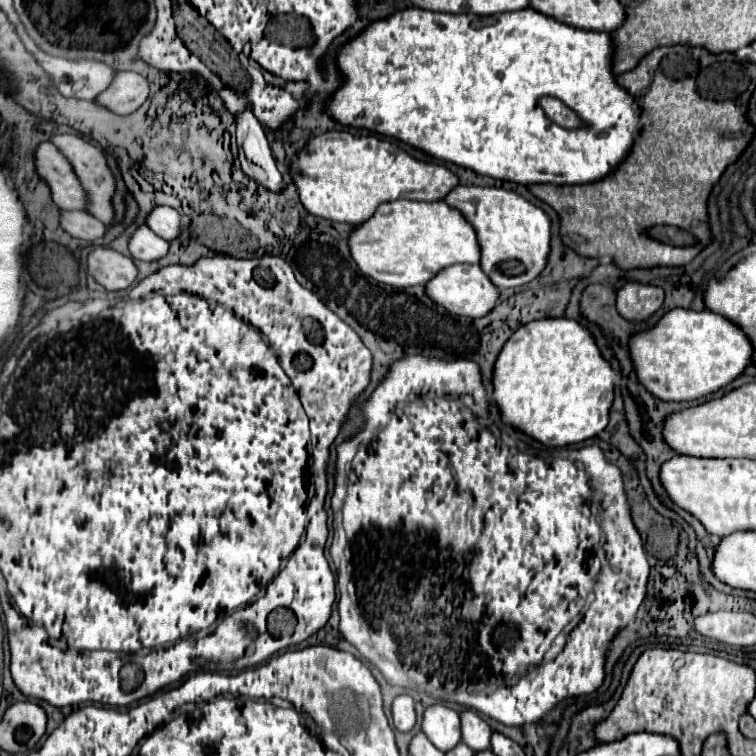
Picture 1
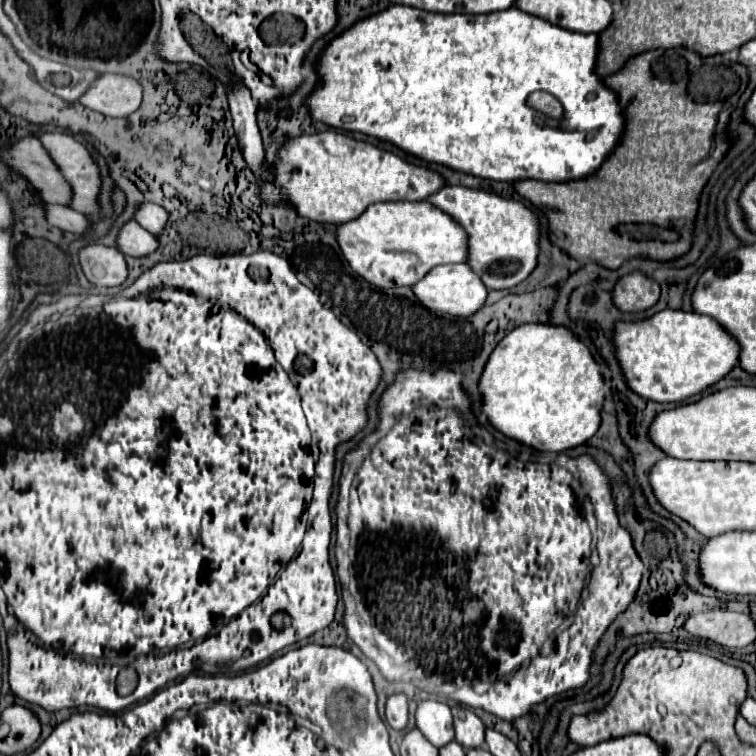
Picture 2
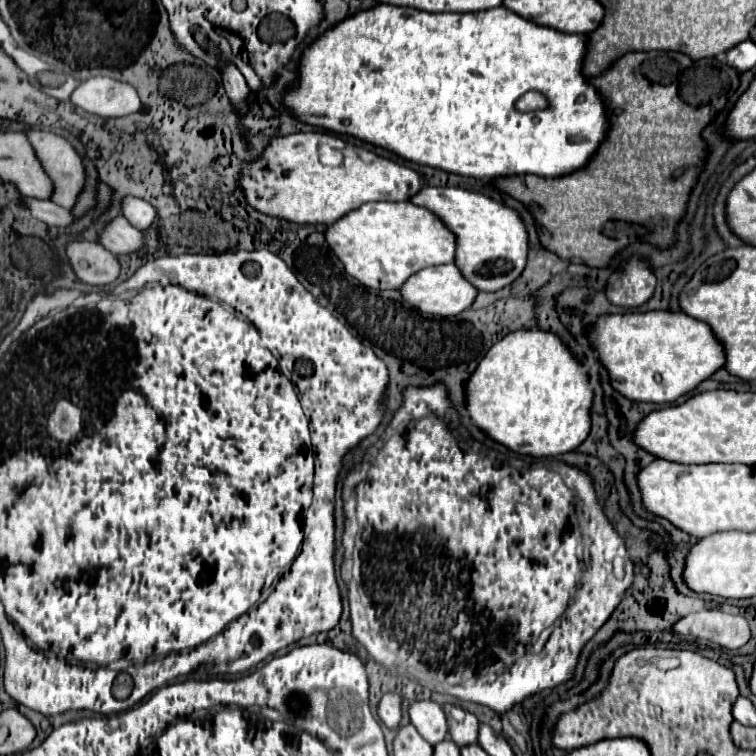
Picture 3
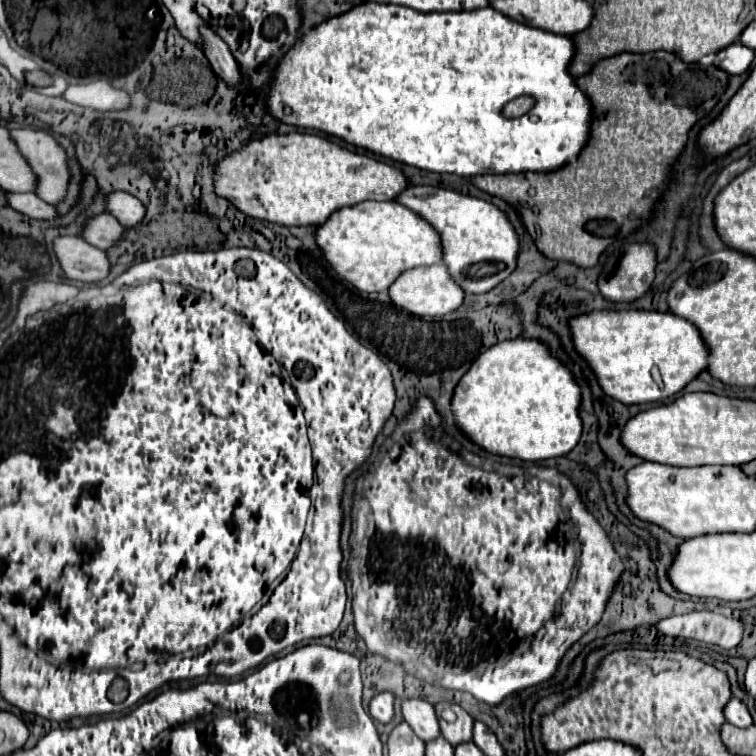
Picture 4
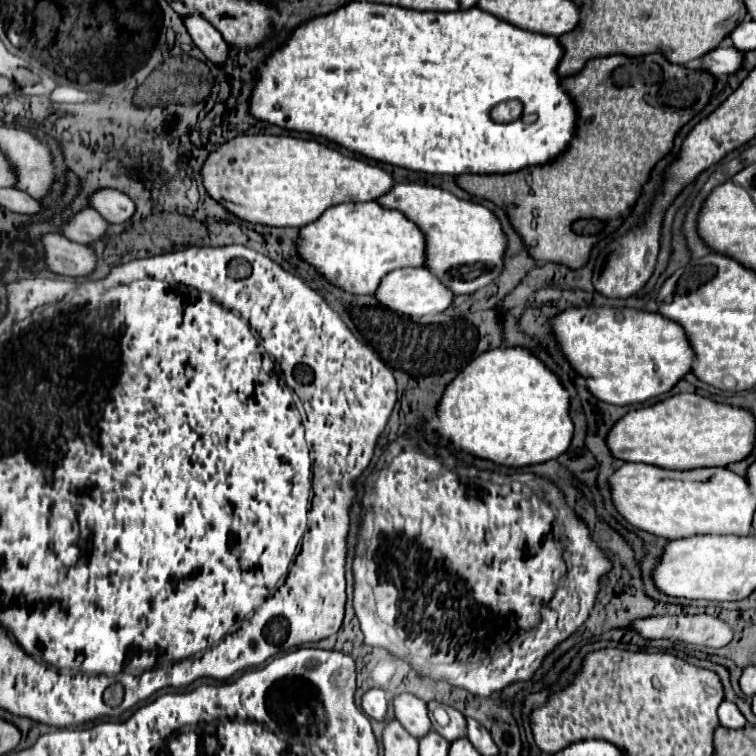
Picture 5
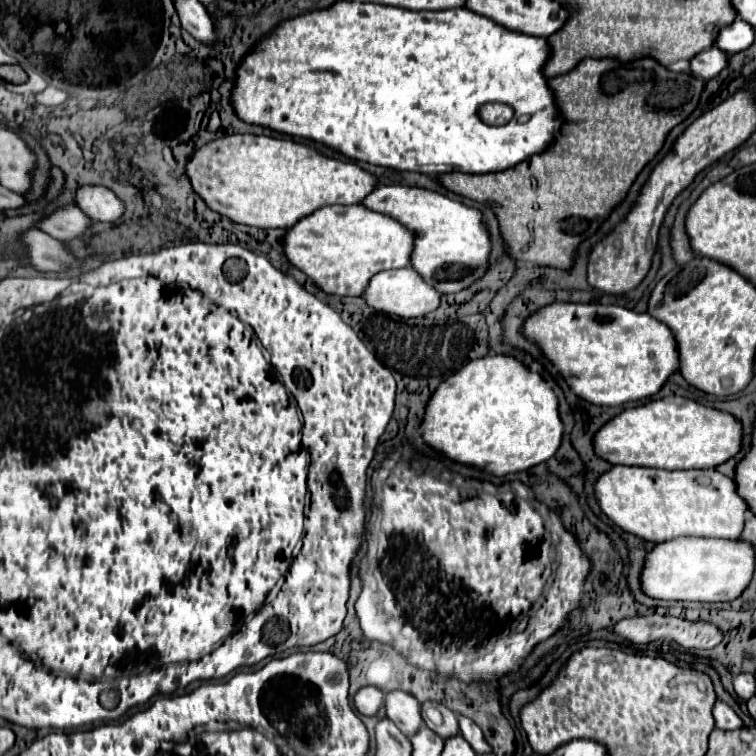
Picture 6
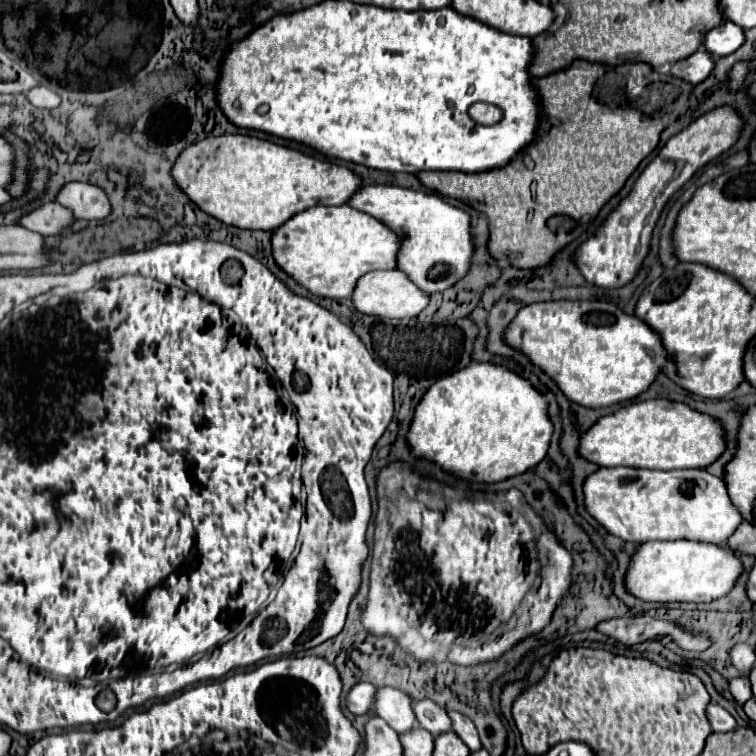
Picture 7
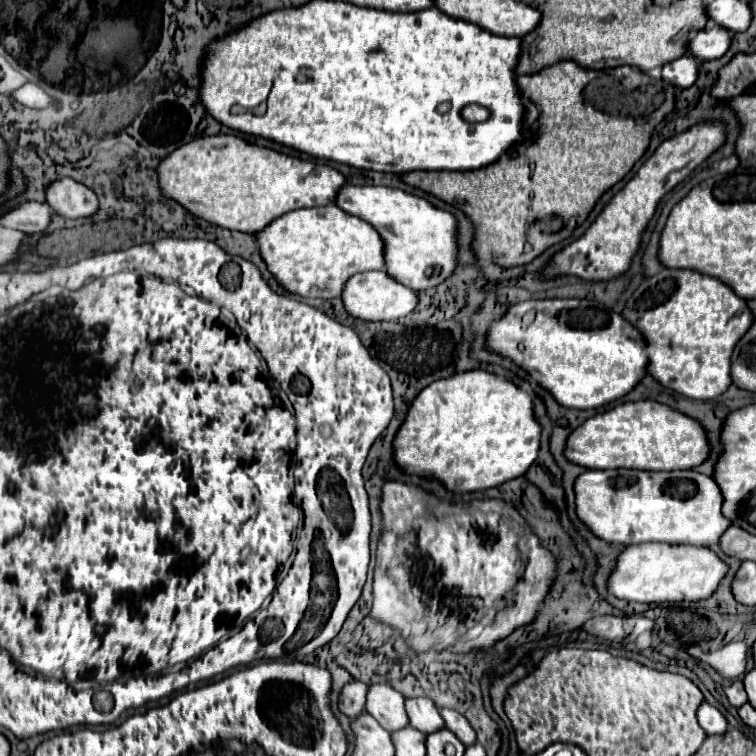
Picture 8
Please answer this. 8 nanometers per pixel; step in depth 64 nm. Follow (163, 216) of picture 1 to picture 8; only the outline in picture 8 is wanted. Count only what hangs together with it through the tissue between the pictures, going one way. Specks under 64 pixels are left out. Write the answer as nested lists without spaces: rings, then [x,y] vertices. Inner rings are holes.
[[[58,178],[50,184],[46,202],[64,218],[90,218],[100,210],[96,192],[72,178]]]

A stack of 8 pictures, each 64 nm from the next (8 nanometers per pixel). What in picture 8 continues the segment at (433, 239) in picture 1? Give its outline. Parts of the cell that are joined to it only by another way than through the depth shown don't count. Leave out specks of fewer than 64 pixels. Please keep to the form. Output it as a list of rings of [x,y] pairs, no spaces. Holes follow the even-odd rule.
[[[334,204],[288,212],[258,232],[258,242],[276,280],[286,290],[306,298],[340,298],[348,276],[384,268],[384,240],[376,228],[358,216],[348,216]]]

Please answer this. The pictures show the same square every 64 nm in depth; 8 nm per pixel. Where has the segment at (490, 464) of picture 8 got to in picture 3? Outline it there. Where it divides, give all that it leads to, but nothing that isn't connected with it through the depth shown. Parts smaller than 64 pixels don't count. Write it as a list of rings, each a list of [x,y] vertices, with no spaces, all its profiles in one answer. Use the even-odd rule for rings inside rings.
[[[516,330],[498,340],[466,384],[468,410],[490,438],[519,455],[556,457],[576,450],[592,428],[590,372],[556,332]]]

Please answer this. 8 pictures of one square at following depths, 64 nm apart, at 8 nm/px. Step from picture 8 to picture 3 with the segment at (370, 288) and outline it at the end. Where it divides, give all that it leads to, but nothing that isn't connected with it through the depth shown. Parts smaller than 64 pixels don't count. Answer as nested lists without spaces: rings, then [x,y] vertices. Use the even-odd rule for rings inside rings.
[[[442,264],[442,266],[424,268],[418,274],[410,276],[402,286],[402,296],[406,302],[410,302],[414,308],[418,308],[424,314],[458,316],[474,304],[478,290],[472,282],[464,280],[464,274],[460,272],[460,268],[456,268],[456,264]]]

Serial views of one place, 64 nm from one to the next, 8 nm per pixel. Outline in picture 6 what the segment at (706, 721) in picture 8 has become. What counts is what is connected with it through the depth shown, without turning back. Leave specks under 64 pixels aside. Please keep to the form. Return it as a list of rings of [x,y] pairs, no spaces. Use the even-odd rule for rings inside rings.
[[[716,702],[712,714],[714,714],[714,720],[716,720],[716,728],[720,728],[720,730],[736,730],[736,728],[742,726],[740,716],[724,702]]]

